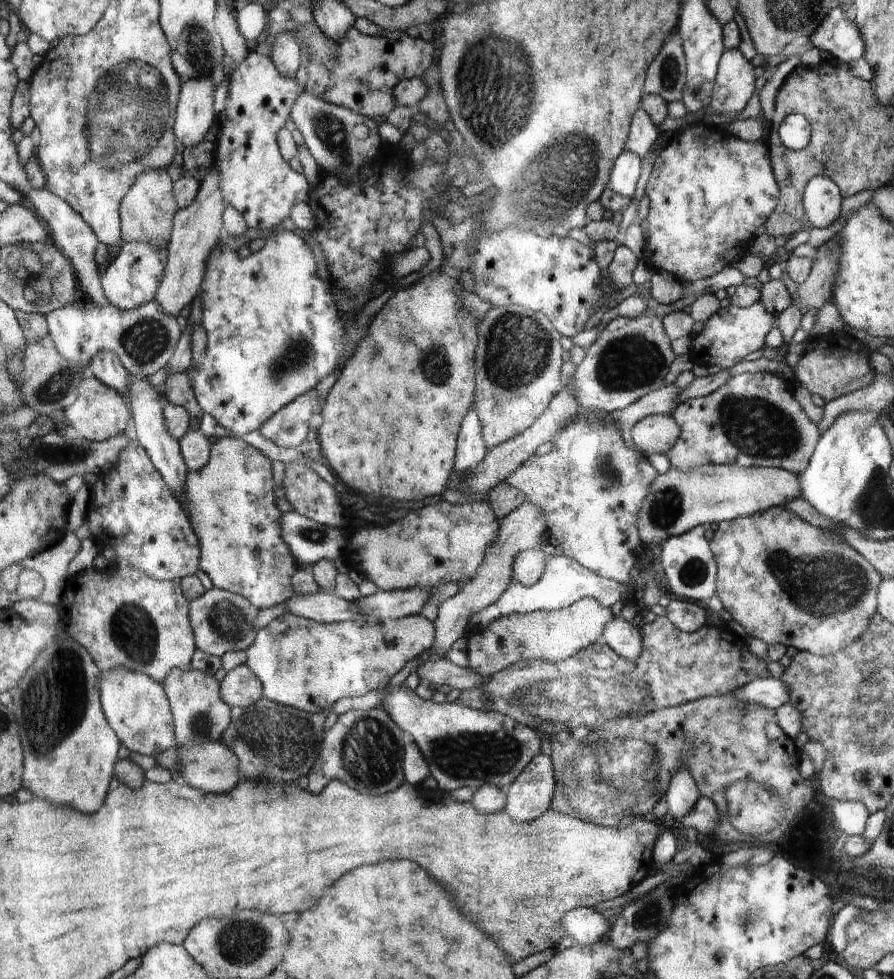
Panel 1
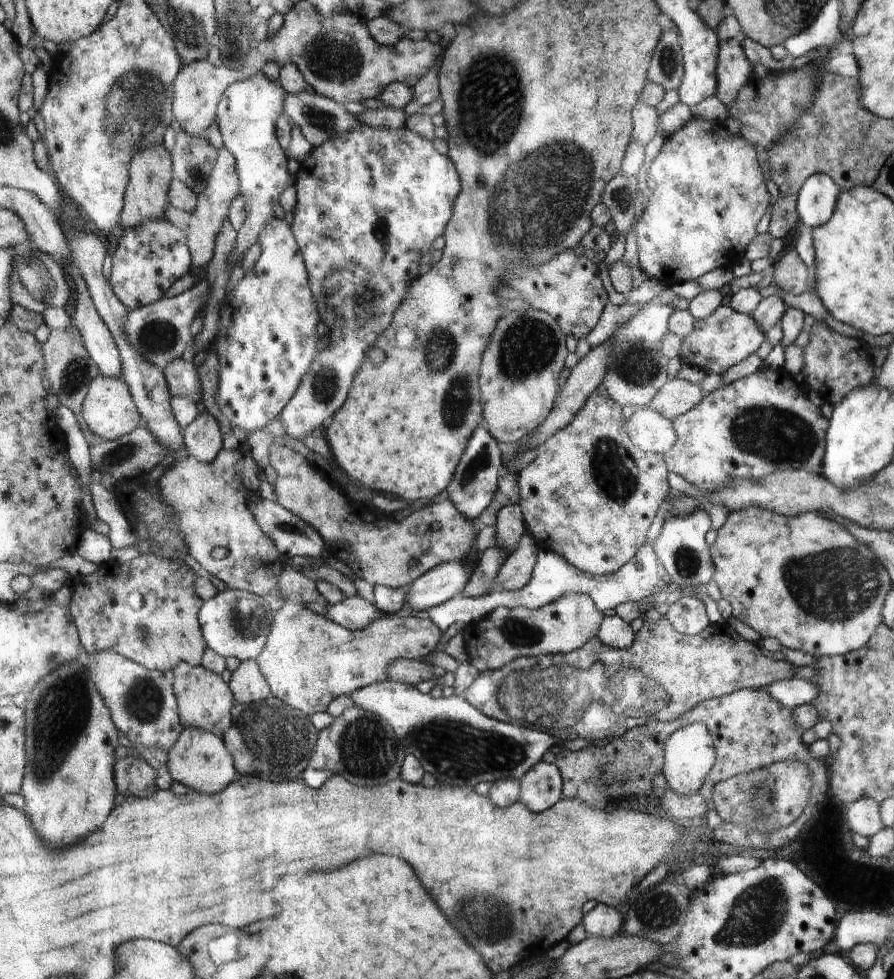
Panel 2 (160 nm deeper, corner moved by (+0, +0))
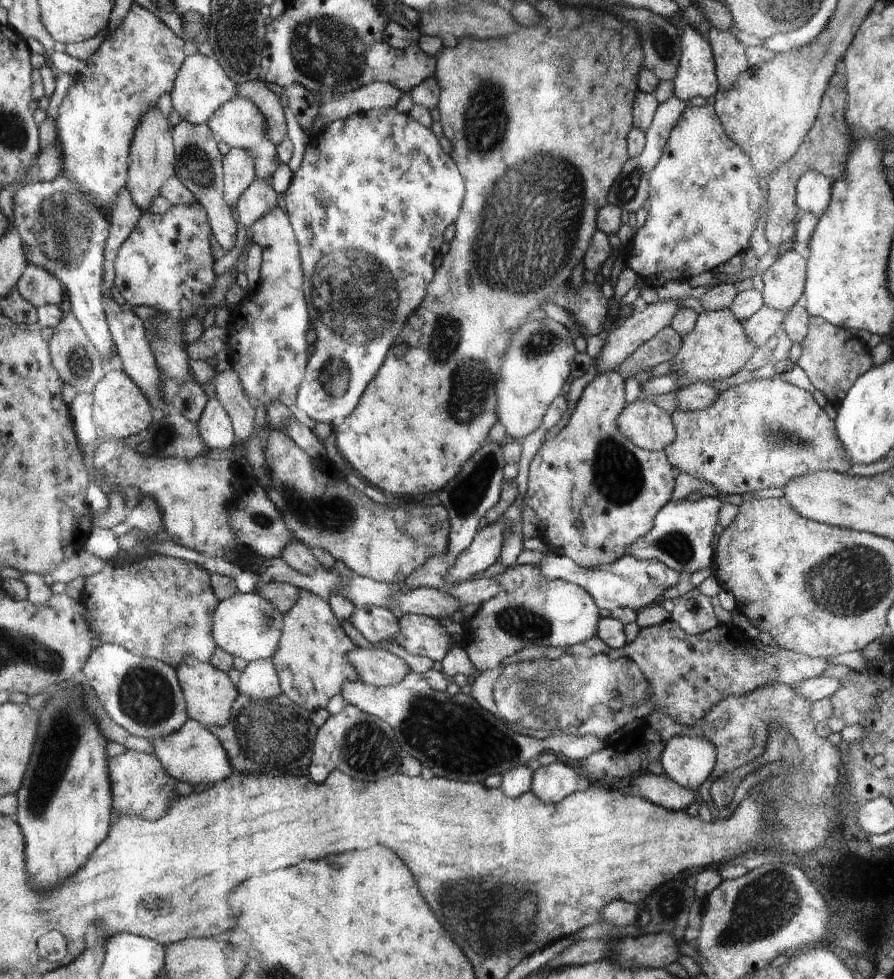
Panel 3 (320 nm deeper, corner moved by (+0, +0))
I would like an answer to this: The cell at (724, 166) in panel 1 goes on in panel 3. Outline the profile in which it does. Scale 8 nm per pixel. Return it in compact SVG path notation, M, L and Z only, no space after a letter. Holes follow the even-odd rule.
M689 104L680 115L663 155L650 173L649 202L647 221L635 232L633 252L626 263L644 284L653 287L668 280L688 281L747 250L756 220L760 218L762 190L758 186L758 172L749 153L745 153L725 131L712 104L701 107Z

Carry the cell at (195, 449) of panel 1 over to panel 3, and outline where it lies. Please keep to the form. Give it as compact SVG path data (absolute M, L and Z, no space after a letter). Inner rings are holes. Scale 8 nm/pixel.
M210 395L196 424L201 439L210 449L226 450L237 440L229 412L212 395Z

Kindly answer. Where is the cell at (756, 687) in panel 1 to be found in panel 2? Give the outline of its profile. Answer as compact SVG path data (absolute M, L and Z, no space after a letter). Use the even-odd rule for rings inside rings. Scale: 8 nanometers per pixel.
M782 679L766 690L782 705L791 709L812 703L820 689L810 679Z

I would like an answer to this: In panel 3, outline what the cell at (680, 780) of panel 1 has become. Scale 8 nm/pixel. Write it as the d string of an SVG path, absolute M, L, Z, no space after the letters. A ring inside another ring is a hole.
M688 735L673 736L660 757L668 777L695 791L708 780L717 762L716 748L710 741Z

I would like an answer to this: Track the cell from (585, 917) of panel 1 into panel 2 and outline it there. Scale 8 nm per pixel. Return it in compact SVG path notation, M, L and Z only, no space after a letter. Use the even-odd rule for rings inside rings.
M598 903L590 913L582 918L588 935L604 938L612 938L620 934L623 922L623 911L604 903Z

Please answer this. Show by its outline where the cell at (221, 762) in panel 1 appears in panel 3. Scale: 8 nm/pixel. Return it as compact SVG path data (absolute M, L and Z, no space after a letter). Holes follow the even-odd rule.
M189 719L180 730L163 737L150 740L154 747L154 754L161 761L165 771L179 781L196 784L216 784L225 780L233 773L229 755L221 741L209 729L197 720Z

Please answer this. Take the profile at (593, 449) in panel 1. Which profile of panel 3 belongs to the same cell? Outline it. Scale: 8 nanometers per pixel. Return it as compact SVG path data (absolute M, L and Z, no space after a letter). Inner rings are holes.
M618 370L598 373L596 378L593 378L590 384L587 384L584 388L566 426L560 430L559 434L552 441L546 442L546 444L542 443L540 449L530 462L528 490L523 498L523 502L536 512L538 518L541 518L538 536L542 537L544 542L550 545L554 554L568 556L586 568L601 564L612 564L615 560L620 559L622 555L626 554L632 543L635 543L641 536L648 534L649 530L653 527L654 521L656 521L658 511L670 501L672 488L674 488L674 476L672 476L672 466L670 466L668 454L665 451L641 449L618 428L617 420L627 405L624 393L625 380L626 378Z

